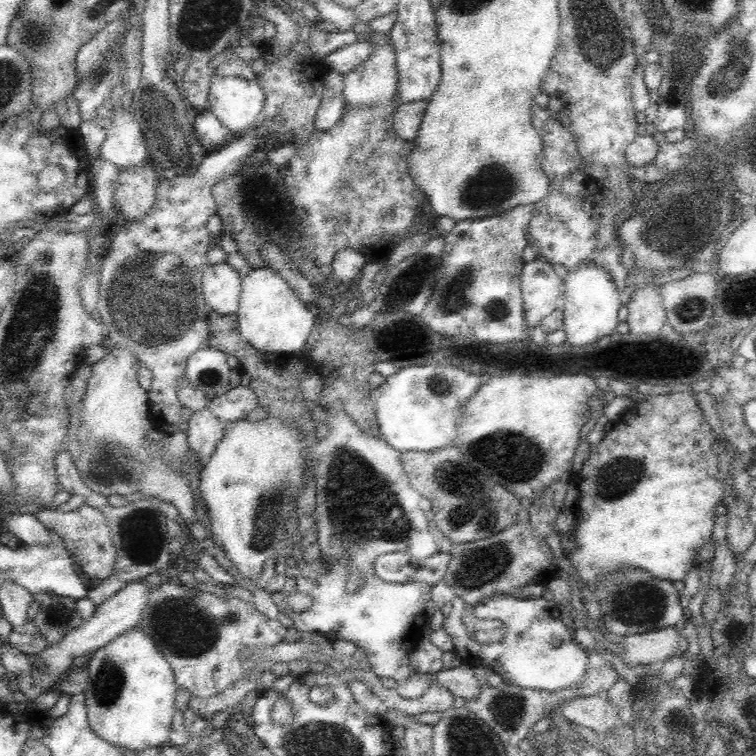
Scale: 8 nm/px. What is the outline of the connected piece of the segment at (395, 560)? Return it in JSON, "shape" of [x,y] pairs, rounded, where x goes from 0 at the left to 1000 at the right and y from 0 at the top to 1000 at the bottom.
{"shape":[[[524,729],[500,735],[493,750],[500,765],[508,770],[533,774],[561,771],[571,775],[586,767],[593,743],[594,731],[585,729],[574,730],[563,738]]]}

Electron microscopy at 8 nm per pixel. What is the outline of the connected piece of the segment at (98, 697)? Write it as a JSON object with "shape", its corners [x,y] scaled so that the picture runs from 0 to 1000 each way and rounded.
{"shape":[[[180,831],[126,860],[114,877],[116,901],[110,917],[116,958],[151,987],[189,993],[224,979],[234,905],[225,877],[206,854]]]}

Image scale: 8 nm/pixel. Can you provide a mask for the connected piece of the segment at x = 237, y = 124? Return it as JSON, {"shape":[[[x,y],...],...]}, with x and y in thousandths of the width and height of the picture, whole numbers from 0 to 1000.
{"shape":[[[283,98],[274,146],[287,153],[299,171],[320,176],[337,167],[349,132],[349,120],[339,104]]]}

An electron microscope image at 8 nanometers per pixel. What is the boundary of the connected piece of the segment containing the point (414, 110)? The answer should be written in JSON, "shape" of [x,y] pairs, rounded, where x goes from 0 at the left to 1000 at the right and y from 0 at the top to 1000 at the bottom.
{"shape":[[[548,132],[532,136],[524,143],[520,151],[520,169],[532,185],[546,187],[550,183],[566,136],[565,132]]]}

